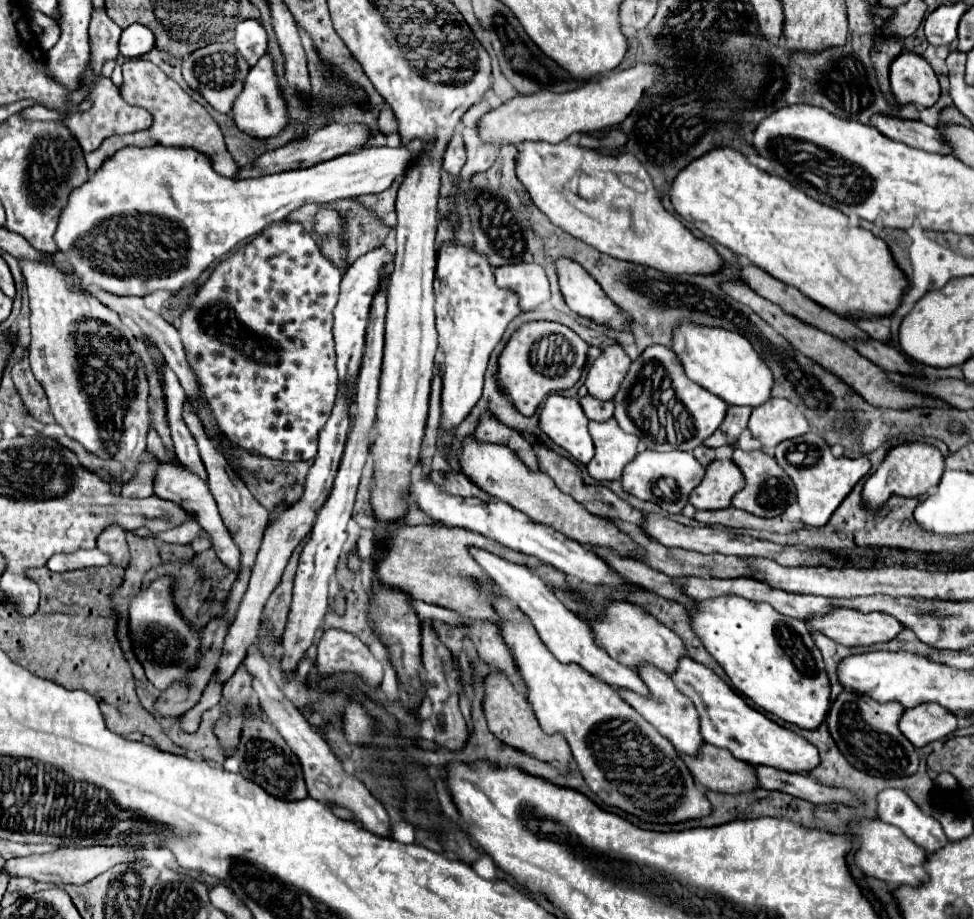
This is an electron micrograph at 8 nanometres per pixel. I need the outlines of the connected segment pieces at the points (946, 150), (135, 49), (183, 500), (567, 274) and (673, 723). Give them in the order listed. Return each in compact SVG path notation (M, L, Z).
M876 114L872 118L874 128L878 128L884 136L890 140L904 142L912 148L924 150L924 152L936 152L936 154L952 154L950 146L946 144L942 132L938 128L932 128L924 122L914 122L914 120L898 120L890 116Z
M132 24L126 30L122 30L118 50L126 58L140 58L144 52L150 52L154 48L154 36L152 32L142 24Z
M160 462L160 464L158 464L158 478L156 478L156 482L154 482L154 494L156 494L158 498L170 500L170 502L178 504L180 508L184 508L184 510L194 518L194 522L200 524L200 526L210 534L210 538L212 538L212 548L214 548L218 560L220 560L226 568L234 570L236 574L240 572L240 550L238 550L238 546L234 544L228 528L226 528L224 522L222 522L222 518L220 518L220 514L218 514L218 508L216 508L216 502L214 502L214 496L210 494L210 488L208 488L206 482L202 482L200 478L194 478L194 474L182 470L178 464L170 466L168 462L166 462L166 464Z
M558 258L556 274L560 292L574 312L598 324L608 324L612 328L630 328L626 314L622 314L610 302L610 298L606 298L598 282L578 262L570 258Z
M642 666L640 668L640 678L646 682L646 686L650 688L650 698L638 698L638 694L630 694L628 690L620 690L622 698L634 708L638 710L654 728L658 728L658 732L668 738L674 748L680 752L680 754L686 754L686 756L698 756L700 754L700 748L704 746L704 738L700 734L700 718L698 718L698 712L692 704L690 698L686 698L682 692L678 692L678 688L674 686L674 682L670 680L670 676L662 674L658 668L654 666Z

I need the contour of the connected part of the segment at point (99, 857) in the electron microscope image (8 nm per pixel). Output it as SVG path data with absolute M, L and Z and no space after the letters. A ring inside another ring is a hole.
M68 846L68 848L60 848L56 852L48 852L48 854L12 858L4 864L4 872L8 872L10 876L30 876L38 882L86 884L116 864L138 862L138 860L140 860L140 856L136 854L136 848L132 848L132 846L88 846L88 848Z

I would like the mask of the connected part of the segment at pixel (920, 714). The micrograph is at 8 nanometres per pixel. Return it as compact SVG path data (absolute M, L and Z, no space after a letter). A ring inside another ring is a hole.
M924 702L904 710L900 718L900 732L916 746L922 748L934 740L946 738L956 730L956 716L936 702Z

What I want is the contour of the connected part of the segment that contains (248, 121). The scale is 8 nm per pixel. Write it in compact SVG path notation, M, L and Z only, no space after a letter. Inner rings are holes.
M264 54L258 60L258 64L254 68L250 68L250 72L244 80L244 90L234 100L232 118L234 118L234 124L252 138L270 138L286 126L288 112L286 112L282 94L274 94L274 70L272 70L272 58L268 54Z

